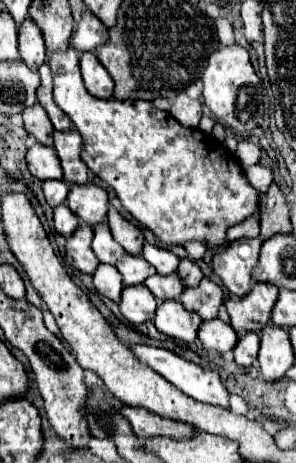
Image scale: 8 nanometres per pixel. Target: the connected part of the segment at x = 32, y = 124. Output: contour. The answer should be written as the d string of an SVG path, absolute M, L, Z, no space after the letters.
M39 104L29 106L29 110L23 110L23 122L25 122L25 130L29 134L33 134L37 138L37 142L41 142L45 146L53 146L53 138L51 138L53 124Z

